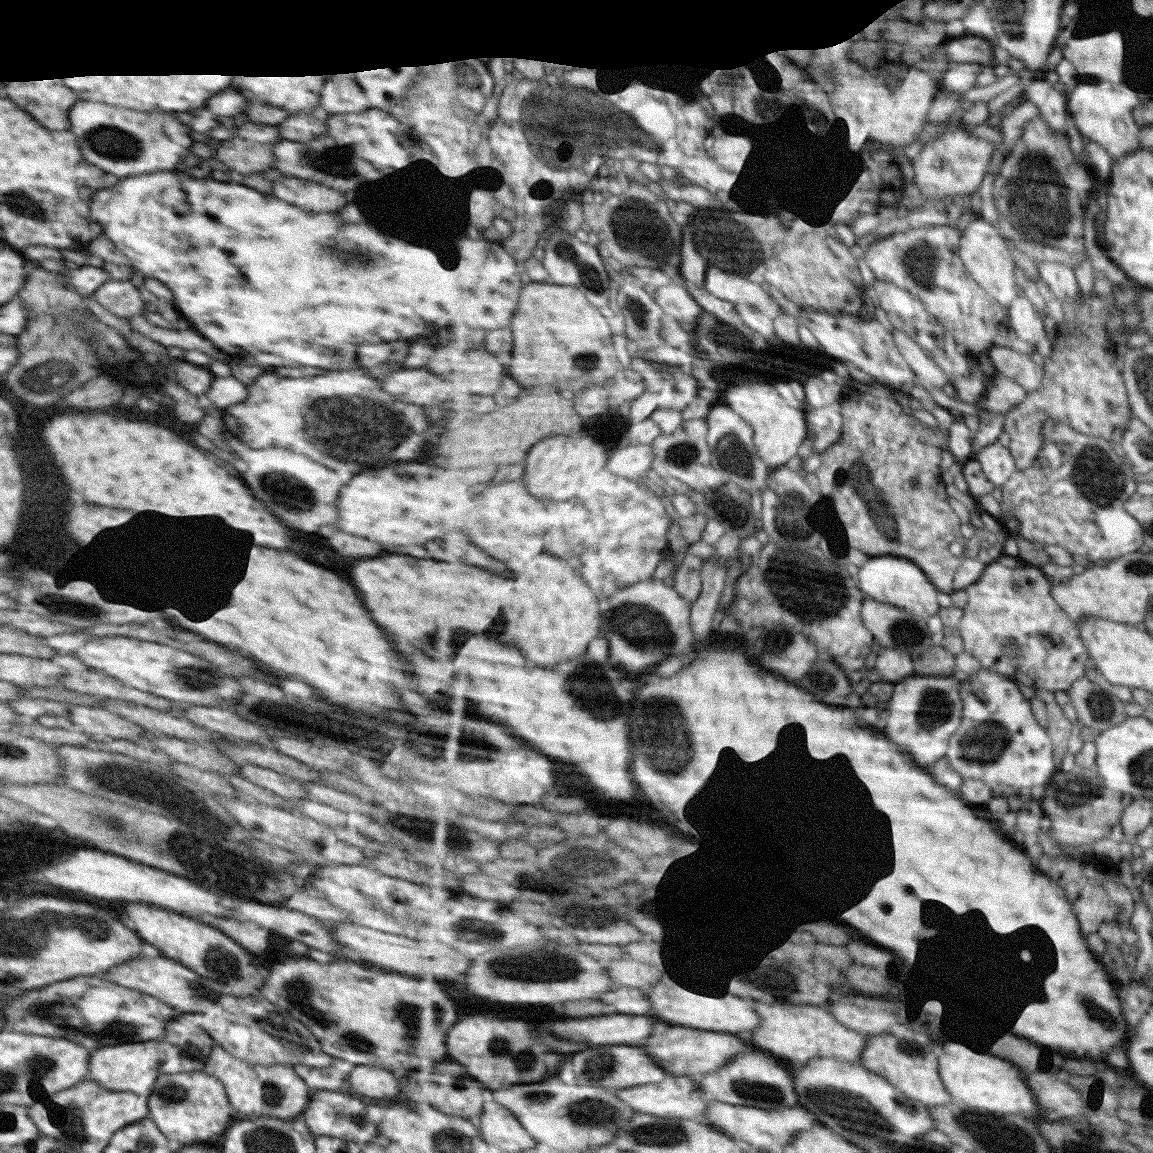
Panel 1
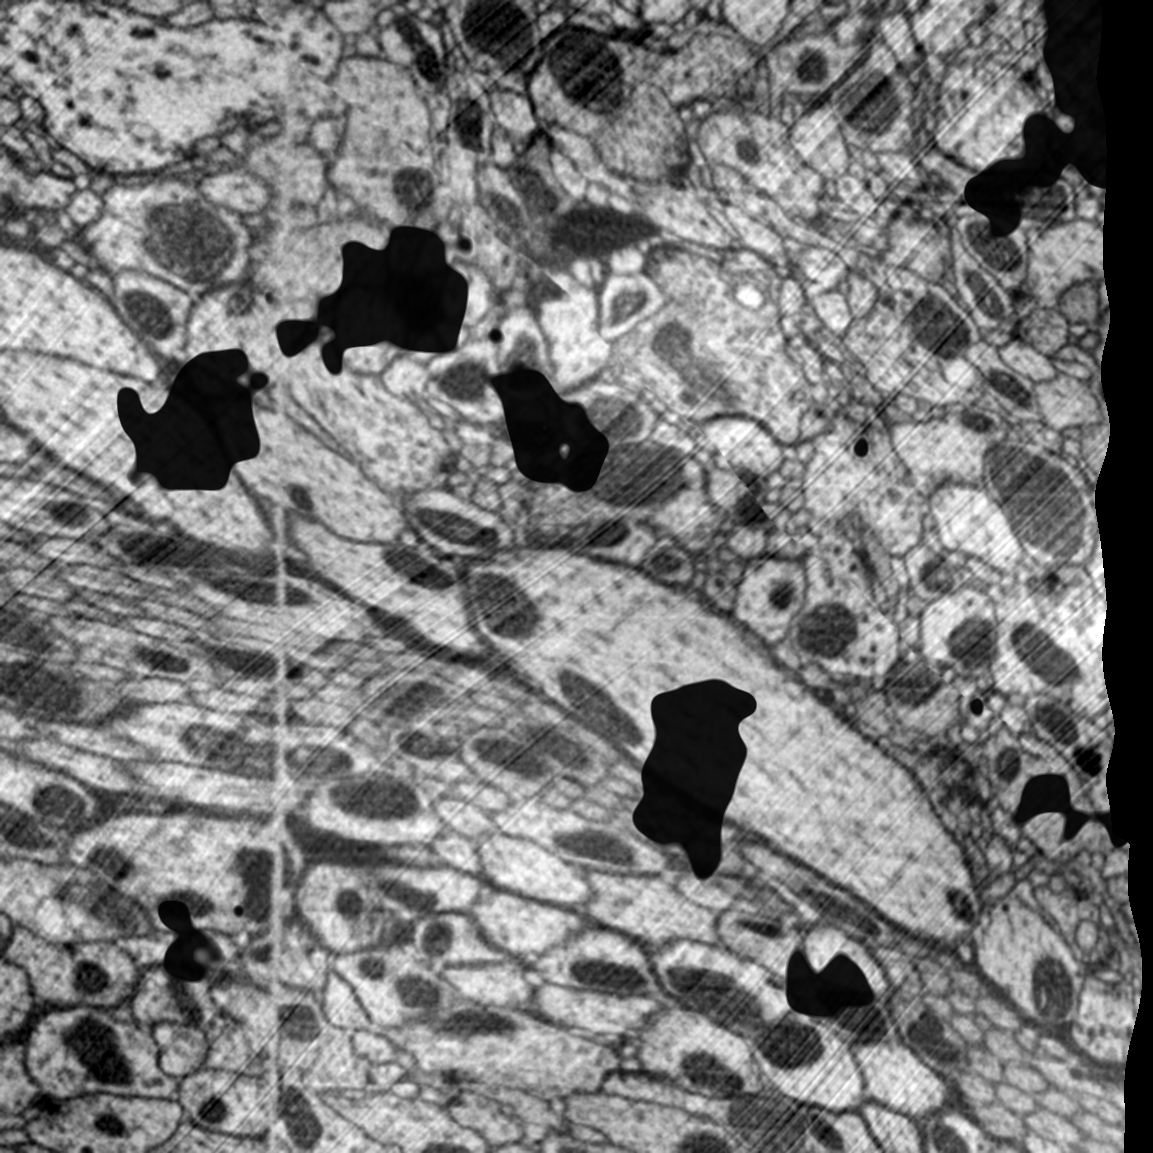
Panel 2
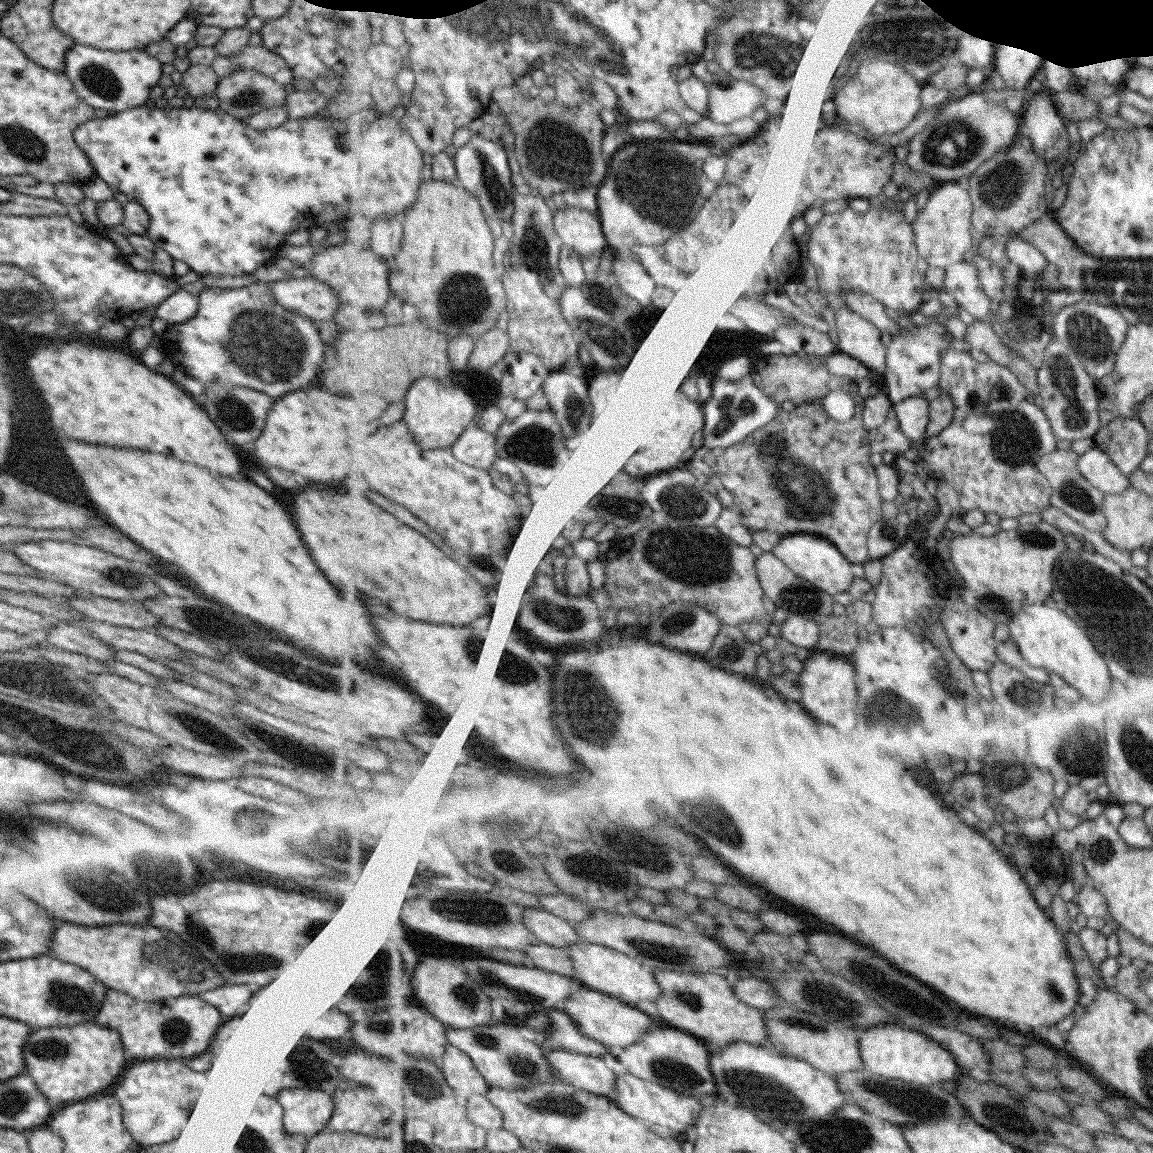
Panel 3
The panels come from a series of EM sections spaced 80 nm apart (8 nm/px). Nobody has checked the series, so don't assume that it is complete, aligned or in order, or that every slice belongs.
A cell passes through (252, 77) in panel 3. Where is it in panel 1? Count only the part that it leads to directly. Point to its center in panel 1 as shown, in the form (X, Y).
(310, 196)

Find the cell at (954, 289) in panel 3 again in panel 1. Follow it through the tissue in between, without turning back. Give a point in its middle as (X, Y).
(1027, 322)

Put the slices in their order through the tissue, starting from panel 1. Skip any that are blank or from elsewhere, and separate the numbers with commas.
1, 2, 3

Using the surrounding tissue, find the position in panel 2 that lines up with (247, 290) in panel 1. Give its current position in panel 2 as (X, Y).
(95, 99)

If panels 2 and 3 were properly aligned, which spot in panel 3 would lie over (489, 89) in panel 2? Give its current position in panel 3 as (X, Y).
(555, 210)

